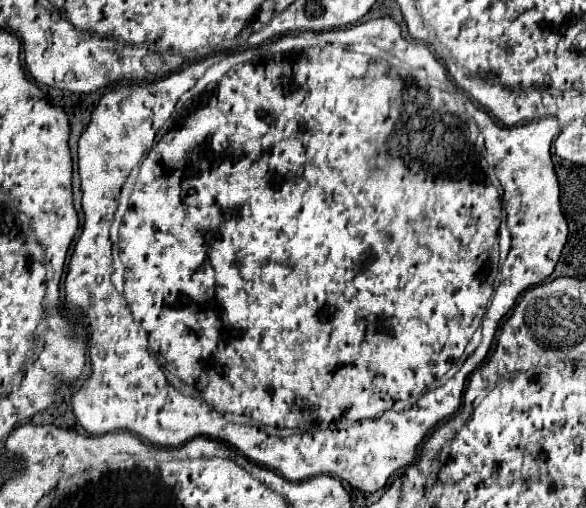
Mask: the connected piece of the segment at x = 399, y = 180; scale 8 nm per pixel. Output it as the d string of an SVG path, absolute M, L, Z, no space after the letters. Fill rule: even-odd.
M386 16L386 18L376 18L376 20L368 20L368 21L367 21L367 22L360 22L360 23L358 23L358 24L354 24L354 25L351 25L351 26L348 26L348 28L344 28L344 30L339 30L339 29L331 29L331 30L324 30L324 31L321 31L321 32L319 32L319 33L314 33L314 32L302 32L302 34L288 34L288 36L282 36L282 38L278 38L278 40L284 40L284 42L286 42L286 40L296 40L296 44L294 44L294 48L292 48L292 46L290 46L290 50L280 50L280 48L278 48L278 42L264 42L264 44L260 44L260 46L256 46L256 48L252 48L252 50L249 50L249 49L248 49L248 50L245 50L245 51L241 51L241 53L240 53L240 52L235 52L235 53L226 53L226 54L228 54L228 55L226 55L226 54L218 54L218 55L212 55L212 56L209 56L209 57L206 57L206 58L204 58L204 59L206 59L206 60L200 60L200 62L194 62L194 63L192 63L192 64L190 64L190 66L186 66L186 68L184 68L184 70L180 70L180 72L174 72L174 74L170 74L170 76L166 76L166 78L160 78L160 80L156 80L156 82L140 82L140 84L114 84L114 86L110 86L110 88L108 88L108 92L106 92L106 94L104 94L104 96L102 96L102 98L100 98L100 102L98 102L98 106L96 106L96 108L94 108L94 112L92 112L92 120L90 120L90 124L88 124L88 128L86 128L86 130L84 130L84 134L82 134L82 138L80 138L80 142L78 142L78 174L80 174L80 182L82 182L82 194L84 194L84 196L82 196L82 210L84 210L84 220L86 220L86 222L84 222L84 228L82 228L82 234L80 234L80 238L78 238L78 242L76 242L76 248L74 248L74 254L72 254L72 260L70 260L70 270L68 270L68 276L66 276L66 284L64 284L64 288L66 288L66 306L68 306L68 311L69 311L69 313L70 313L70 314L72 314L72 315L75 315L75 314L76 314L76 316L74 316L74 317L75 317L75 318L77 318L77 319L80 319L80 318L82 318L82 319L84 319L84 321L85 321L85 322L86 322L86 324L87 324L87 326L88 326L88 347L90 347L90 363L91 363L91 365L92 365L92 374L90 374L90 378L88 378L88 380L86 380L86 382L84 382L84 384L82 384L82 388L80 388L80 390L78 390L78 392L76 392L76 394L74 394L74 396L72 396L72 408L74 408L74 414L76 414L76 418L78 418L78 422L80 422L80 424L82 424L82 426L84 426L84 430L88 430L88 432L90 432L90 434L108 434L108 432L114 432L114 430L128 430L128 432L132 432L132 434L138 434L138 436L144 436L144 438L146 438L146 440L150 440L150 442L152 442L152 444L158 444L158 446L163 446L163 447L177 447L177 446L182 446L182 444L184 444L184 442L188 442L188 440L192 440L192 438L196 438L196 436L208 436L208 438L216 438L216 440L222 440L222 442L228 442L228 444L232 444L232 446L236 446L236 448L238 448L238 450L240 450L240 452L242 452L242 454L244 454L244 456L246 456L246 458L250 458L250 460L254 460L254 462L256 462L256 464L262 464L262 466L266 466L266 468L270 468L270 470L276 470L276 472L280 472L280 474L282 474L282 476L284 476L284 478L286 478L286 480L294 480L294 482L296 482L296 480L304 480L304 478L312 478L312 476L316 476L316 474L330 474L330 476L338 476L338 478L340 478L340 480L346 480L346 482L348 482L348 484L350 484L350 486L354 486L354 488L358 488L358 490L362 490L362 492L376 492L376 490L382 490L382 488L384 488L384 486L386 486L386 484L388 484L388 480L390 480L390 476L392 476L392 474L394 474L394 472L398 472L398 470L400 470L400 468L406 468L406 466L410 466L410 464L412 464L412 462L414 462L414 460L416 460L416 454L418 454L418 448L420 448L420 444L422 444L422 442L424 442L424 438L426 438L426 434L428 434L428 432L430 432L430 430L432 430L432 428L434 428L434 426L436 426L436 424L438 424L438 422L442 422L442 420L446 420L446 418L450 418L450 416L452 416L452 414L456 414L456 412L458 412L458 408L460 408L460 404L462 404L462 390L464 390L464 380L466 380L466 376L470 376L470 372L474 372L474 370L476 370L476 368L478 368L478 366L480 366L480 364L482 364L482 362L484 362L484 358L486 358L486 356L488 356L488 352L490 352L490 346L492 346L492 342L494 342L494 336L496 336L496 330L498 330L498 326L500 326L500 322L502 322L502 318L504 318L504 316L506 316L506 314L508 314L508 312L510 312L510 308L512 308L512 306L514 306L514 302L516 302L516 298L518 298L518 296L520 296L520 294L522 294L522 292L524 292L524 290L528 290L528 288L530 288L530 286L536 286L536 284L542 284L542 282L544 282L544 280L546 280L546 278L548 278L548 276L550 276L550 274L552 274L552 272L554 272L554 266L556 266L556 262L558 262L558 258L560 258L560 252L562 252L562 248L564 248L564 244L566 244L566 238L568 238L568 224L566 224L566 218L564 218L564 214L562 214L562 208L560 208L560 188L558 188L558 178L556 178L556 172L554 172L554 164L552 164L552 158L550 158L550 146L552 146L552 140L554 140L554 138L556 138L556 136L558 136L558 132L560 132L560 126L558 126L558 122L556 122L556 120L552 120L552 118L544 118L544 120L534 120L534 122L526 122L526 124L520 124L520 126L504 126L504 124L500 124L500 122L496 122L496 120L494 120L494 118L492 118L492 116L488 116L488 114L486 114L486 112L484 112L484 110L482 110L482 108L478 108L478 106L476 106L476 105L477 105L477 104L476 104L476 103L474 103L474 102L473 102L473 101L472 101L472 100L471 100L471 99L470 99L470 98L468 98L468 96L467 96L467 95L466 95L466 94L465 94L465 93L463 93L463 92L462 92L462 91L460 91L460 90L458 90L458 88L456 88L456 84L452 84L452 80L450 80L450 78L448 78L448 74L446 74L446 68L444 68L444 66L442 66L442 64L440 64L440 62L438 62L438 60L436 60L436 58L434 58L434 56L433 56L433 54L432 54L432 52L430 52L430 50L429 50L429 49L428 49L428 48L427 48L427 47L425 47L425 46L422 46L422 45L421 45L421 46L418 46L418 45L417 45L417 44L414 44L414 45L413 45L413 44L410 44L410 43L408 43L408 39L406 39L406 38L402 38L402 32L400 32L400 26L398 26L398 24L396 24L396 22L394 22L394 20L392 20L392 18L388 18L388 16ZM482 150L483 150L483 151L484 151L484 150L485 150L485 153L484 153L484 157L485 157L485 158L486 158L486 159L487 159L487 160L496 160L496 165L495 165L495 166L494 166L494 172L495 172L495 175L496 175L496 178L498 178L498 181L499 181L499 182L500 182L500 185L501 185L501 188L502 188L502 190L504 190L504 194L502 194L502 200L500 200L500 192L498 192L498 186L496 186L496 184L494 184L494 178L492 178L492 174L490 174L490 172L486 172L486 170L484 170L484 168L482 168L482 164L480 164L480 152L482 152ZM134 166L135 166L135 167L138 167L138 170L139 170L139 173L138 173L138 180L136 180L136 186L134 186L134 192L132 192L132 196L130 196L130 199L129 199L129 206L128 206L128 209L127 209L127 211L126 211L126 214L124 214L124 217L123 217L123 220L122 220L122 224L120 224L120 220L116 220L116 222L114 222L114 224L112 224L112 220L114 220L114 212L116 212L116 208L118 208L118 200L116 200L116 198L118 198L118 194L120 194L120 190L122 190L122 186L124 186L124 182L126 182L126 181L127 181L127 180L126 180L126 178L128 178L128 174L130 174L130 172L132 172L132 168L135 168L135 167L134 167ZM498 228L500 228L500 234L499 234L499 235L500 235L500 242L499 242L499 245L500 245L500 248L499 248L499 256L500 256L500 261L499 261L499 272L498 272L498 274L497 274L497 275L496 275L496 266L498 266ZM158 286L162 286L162 294L158 294L158 292L156 292L156 288L158 288ZM398 336L400 336L400 338L408 338L408 340L410 340L410 342L408 342L408 352L404 352L404 354L402 354L402 352L398 352L398 342L396 342L396 340L398 340ZM370 350L372 350L372 352L378 352L378 356L374 356L374 358L380 358L380 360L376 360L376 362L374 362L374 364L370 364L370 372L368 372L368 364L364 364L364 362L362 362L362 360L368 360L368 356L370 356ZM212 352L216 352L216 354L222 354L222 358L220 358L220 360L212 360ZM160 366L162 366L162 368L164 368L164 370L166 370L166 372L168 372L168 374L172 374L172 376L176 376L176 378L178 378L178 380L180 380L180 382L182 382L182 384L184 384L184 386L188 386L188 388L192 388L192 390L194 390L194 392L198 392L198 394L200 394L200 396L202 396L202 398L194 398L194 396L186 396L186 394L184 394L184 392L182 392L182 390L178 390L178 388L176 388L176 386L174 386L174 384L172 384L172 382L170 382L170 380L168 380L168 378L166 378L166 374L164 374L164 372L162 372L162 368L160 368Z

